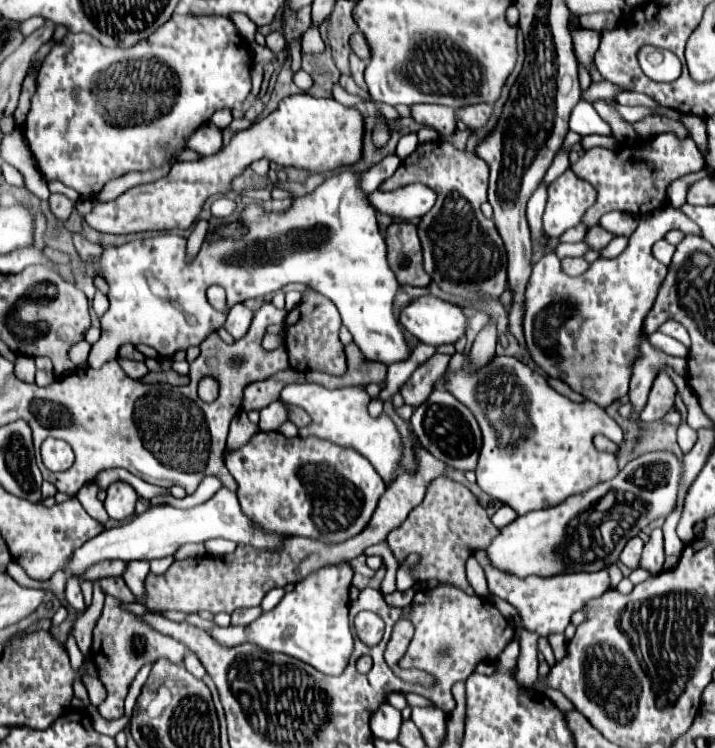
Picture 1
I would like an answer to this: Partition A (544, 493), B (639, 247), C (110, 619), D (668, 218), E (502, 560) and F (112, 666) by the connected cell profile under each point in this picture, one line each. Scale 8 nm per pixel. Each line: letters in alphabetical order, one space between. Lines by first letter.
A
B D
C F
E

